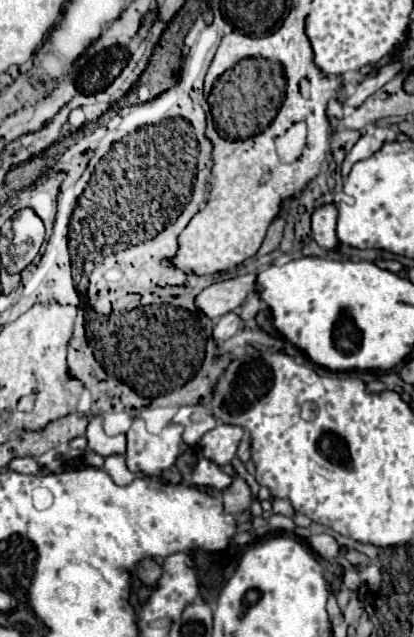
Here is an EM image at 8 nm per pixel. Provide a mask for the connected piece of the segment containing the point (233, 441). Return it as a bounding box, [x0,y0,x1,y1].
[199,424,245,466]

